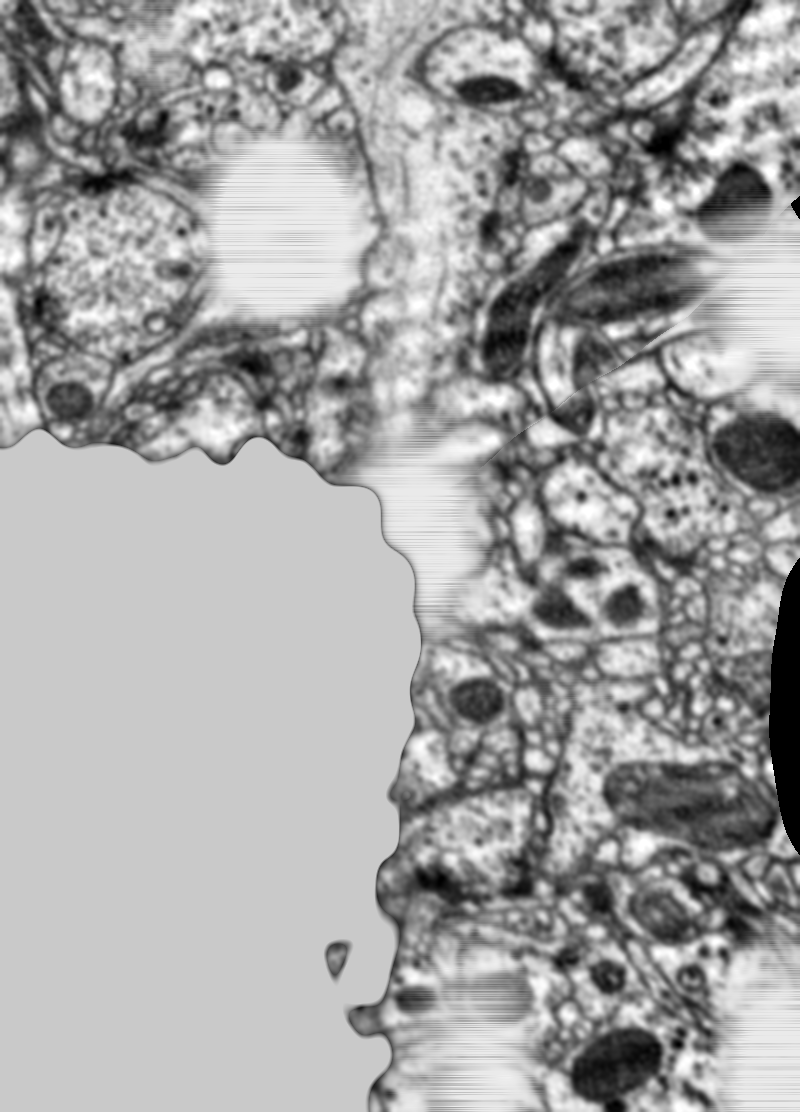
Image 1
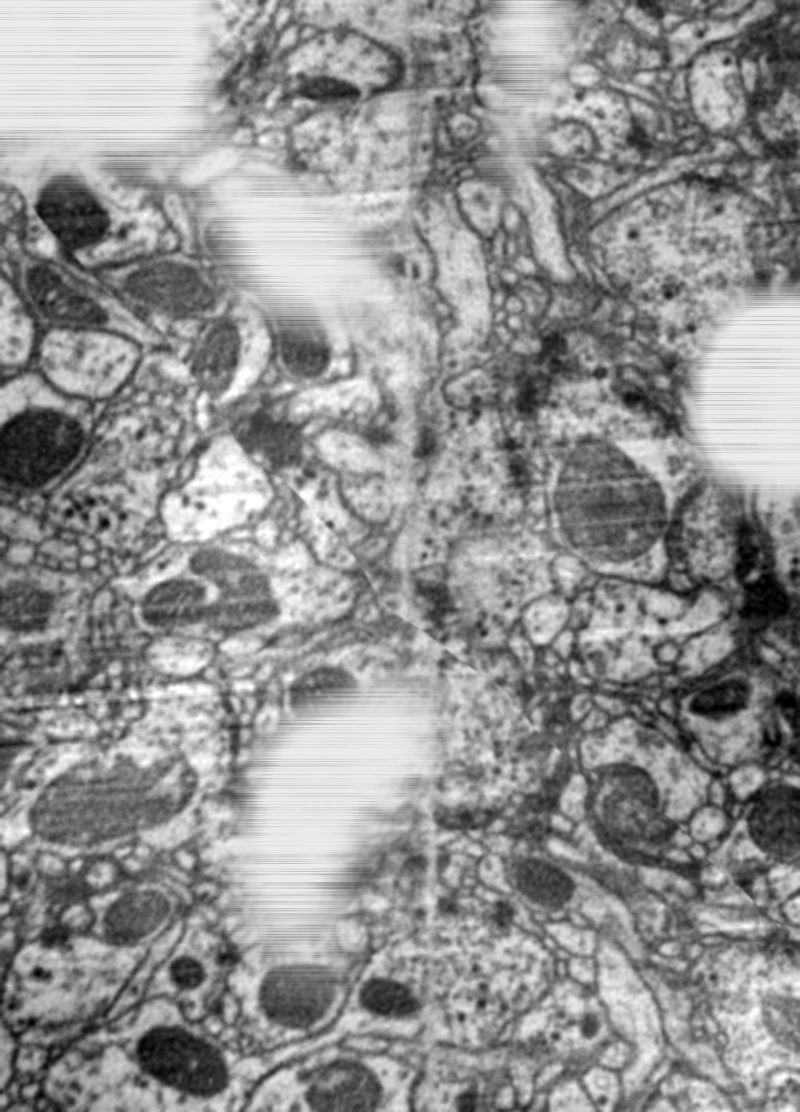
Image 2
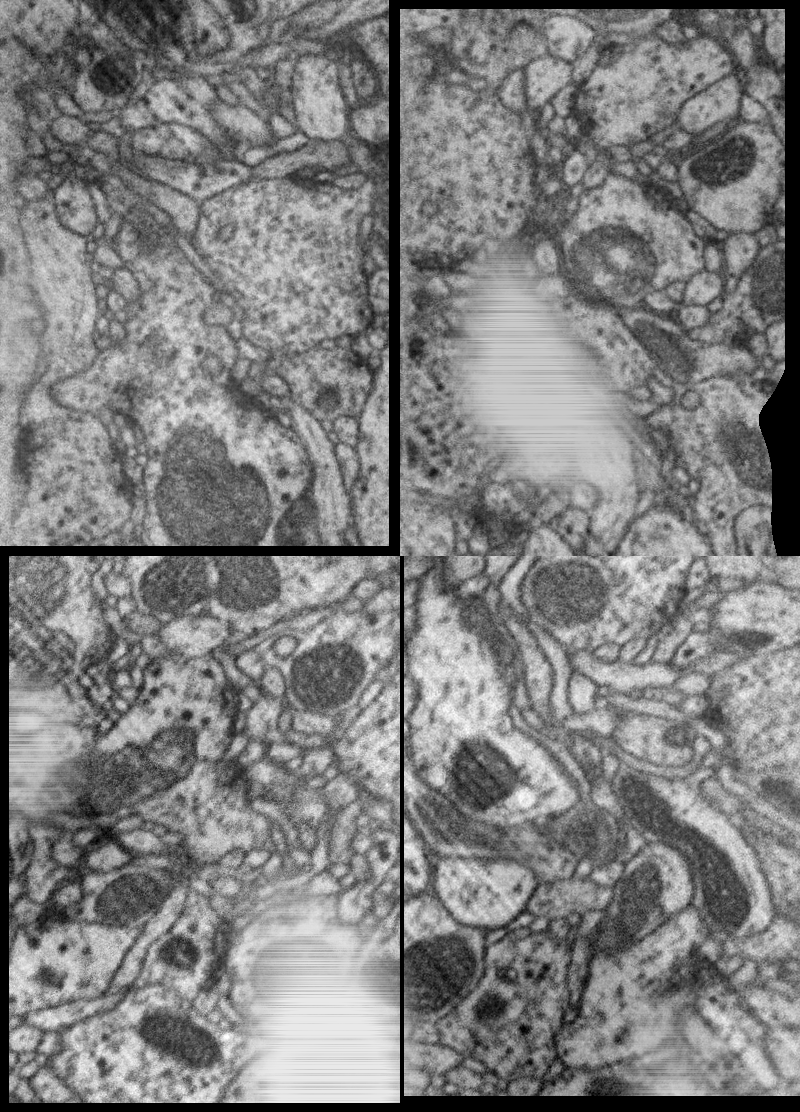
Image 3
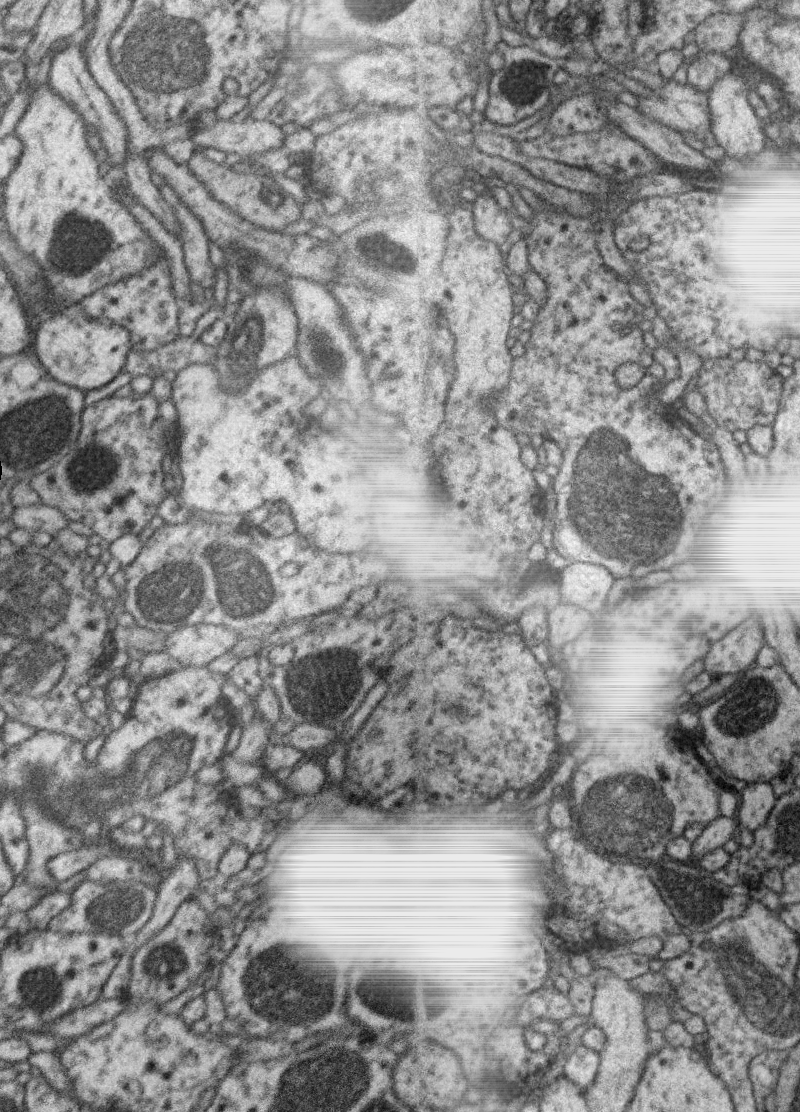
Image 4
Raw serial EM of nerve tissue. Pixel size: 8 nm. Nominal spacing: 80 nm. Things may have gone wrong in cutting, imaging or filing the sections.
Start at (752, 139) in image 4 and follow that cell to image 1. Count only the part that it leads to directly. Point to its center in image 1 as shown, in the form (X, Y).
(86, 89)

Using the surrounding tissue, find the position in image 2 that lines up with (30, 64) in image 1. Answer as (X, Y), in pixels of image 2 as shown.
(773, 66)

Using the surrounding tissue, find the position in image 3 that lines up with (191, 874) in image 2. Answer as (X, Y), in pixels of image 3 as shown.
(188, 854)

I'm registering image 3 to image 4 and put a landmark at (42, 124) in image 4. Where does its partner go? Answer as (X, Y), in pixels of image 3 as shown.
(445, 663)

